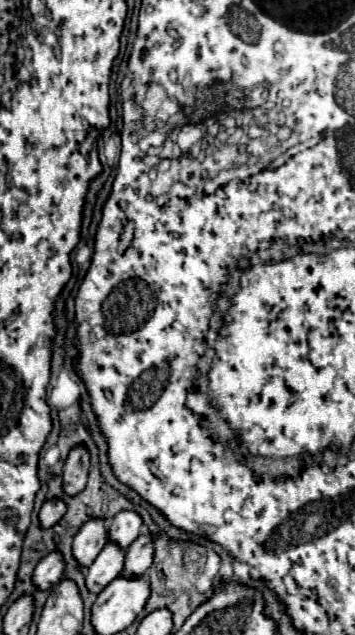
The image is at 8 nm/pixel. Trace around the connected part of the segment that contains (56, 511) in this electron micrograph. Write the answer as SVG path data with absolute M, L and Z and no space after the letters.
M59 498L47 500L39 512L39 520L41 520L41 528L51 528L55 522L59 522L63 518L63 514L67 512L67 504Z

